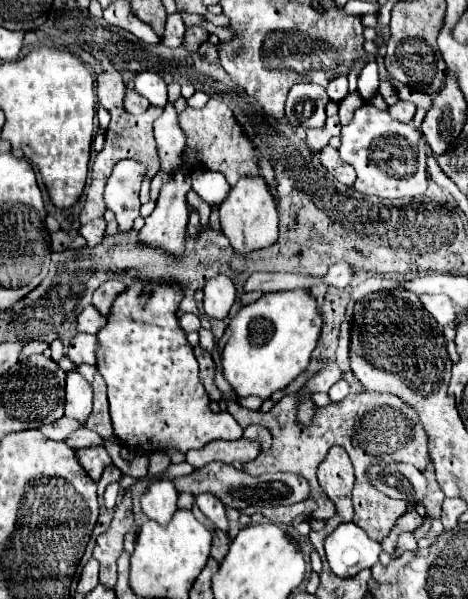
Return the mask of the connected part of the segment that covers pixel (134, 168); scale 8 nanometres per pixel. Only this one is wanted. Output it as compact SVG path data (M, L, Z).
M122 160L114 166L106 190L104 200L106 206L114 212L118 228L122 232L128 232L134 224L134 220L140 216L140 184L146 178L148 170L140 162Z

